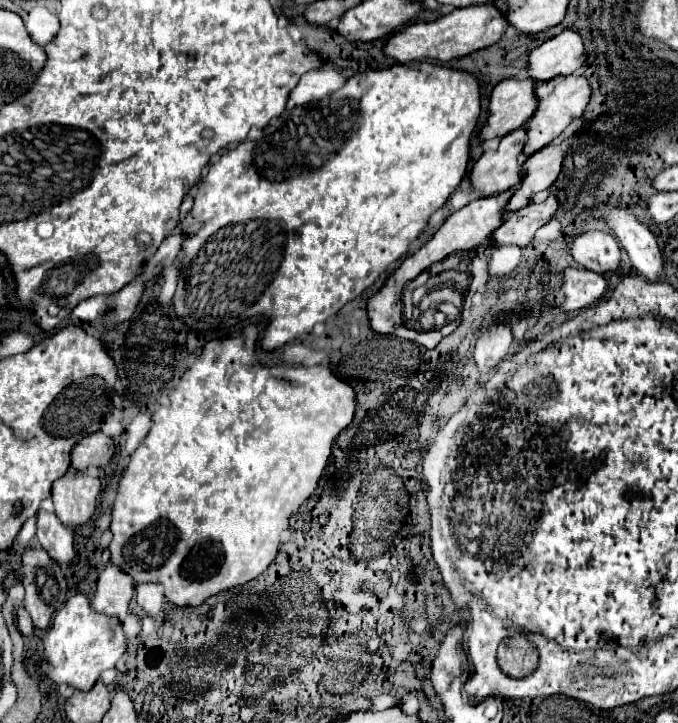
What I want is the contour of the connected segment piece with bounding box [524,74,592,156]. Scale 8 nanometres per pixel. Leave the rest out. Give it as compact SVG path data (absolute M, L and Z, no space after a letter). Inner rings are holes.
M556 76L548 82L540 82L536 84L536 96L540 96L540 108L536 110L536 114L524 124L524 128L528 130L528 140L526 140L526 156L530 156L532 152L538 152L540 148L548 146L554 138L558 138L564 128L570 124L570 116L582 116L590 96L592 96L592 88L588 84L586 76Z

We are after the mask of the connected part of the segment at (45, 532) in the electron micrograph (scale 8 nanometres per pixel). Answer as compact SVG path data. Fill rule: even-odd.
M38 512L36 538L40 546L52 556L52 560L56 560L58 566L68 566L74 560L74 538L70 530L64 528L64 524L60 524L60 520L54 514Z

